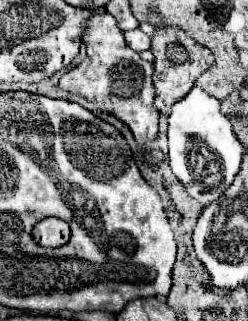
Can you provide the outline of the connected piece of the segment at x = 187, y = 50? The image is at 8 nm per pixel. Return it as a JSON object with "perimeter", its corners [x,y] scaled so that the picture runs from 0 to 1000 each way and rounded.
{"perimeter":[[[645,78],[629,90],[613,115],[613,165],[629,178],[621,184],[629,290],[758,290],[782,265],[782,246],[863,196],[863,171],[847,165],[847,153],[815,146],[702,78]]]}

